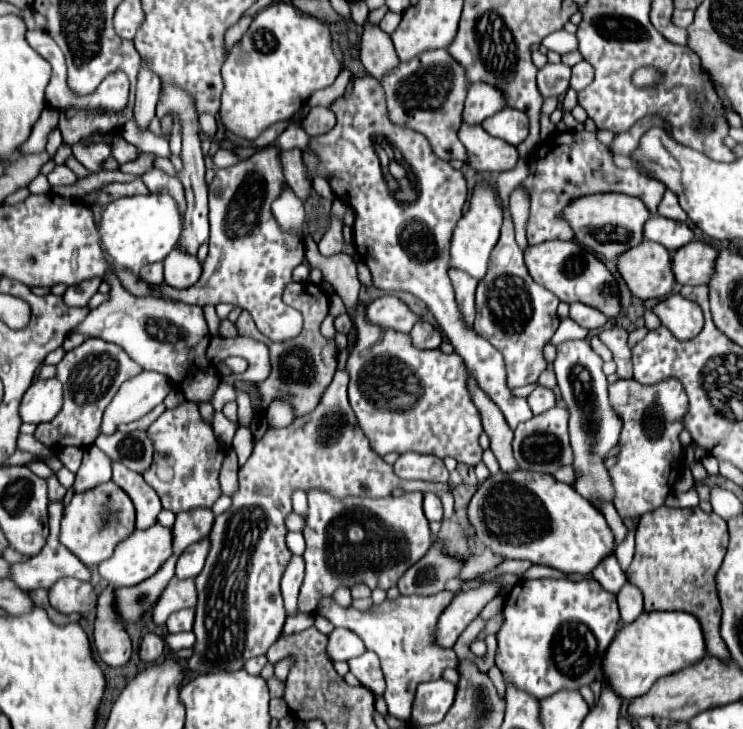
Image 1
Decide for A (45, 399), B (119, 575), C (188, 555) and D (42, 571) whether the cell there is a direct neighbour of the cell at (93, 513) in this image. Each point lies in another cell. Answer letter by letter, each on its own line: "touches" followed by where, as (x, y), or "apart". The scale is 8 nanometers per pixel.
A: apart
B: touches (114, 549)
C: apart
D: touches (68, 548)

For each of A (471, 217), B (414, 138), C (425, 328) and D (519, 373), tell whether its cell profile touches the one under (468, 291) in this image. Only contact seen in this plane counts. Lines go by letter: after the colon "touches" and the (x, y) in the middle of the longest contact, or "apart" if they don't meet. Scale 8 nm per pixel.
A: touches (465, 272)
B: touches (456, 298)
C: apart
D: touches (474, 303)

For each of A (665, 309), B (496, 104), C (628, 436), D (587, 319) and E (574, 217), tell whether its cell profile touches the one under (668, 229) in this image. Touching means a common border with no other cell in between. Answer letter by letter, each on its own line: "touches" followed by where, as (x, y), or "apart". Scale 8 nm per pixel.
A: apart
B: apart
C: apart
D: apart
E: touches (642, 227)

